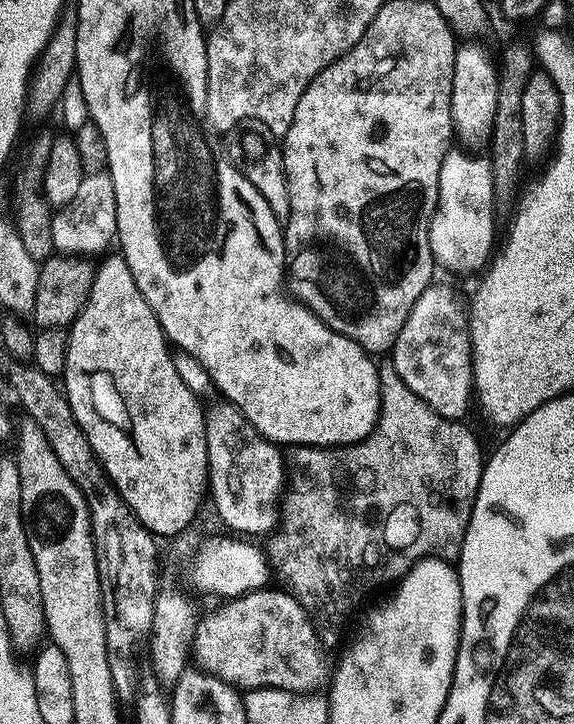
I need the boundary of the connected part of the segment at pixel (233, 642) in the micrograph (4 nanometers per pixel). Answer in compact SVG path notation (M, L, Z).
M283 590L246 592L223 601L221 608L209 616L201 615L191 640L191 655L195 667L219 680L225 680L237 690L254 688L281 688L287 692L312 692L324 680L324 660L320 657L322 645L316 639L316 630L309 613L293 596Z

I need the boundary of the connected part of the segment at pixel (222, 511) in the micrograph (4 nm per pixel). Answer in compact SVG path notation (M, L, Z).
M219 403L207 405L204 413L210 504L212 500L221 522L233 528L228 530L256 538L252 536L271 531L277 521L278 495L286 480L286 460L281 449L265 438L233 404Z

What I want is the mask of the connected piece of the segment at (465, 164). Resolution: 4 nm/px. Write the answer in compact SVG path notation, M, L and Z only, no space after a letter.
M449 151L447 158L442 162L438 182L438 202L428 227L430 250L433 261L439 267L441 264L448 272L476 272L480 267L483 269L489 263L493 255L492 239L498 235L492 213L492 166L487 159L479 160L476 156L467 156L464 152L456 151Z

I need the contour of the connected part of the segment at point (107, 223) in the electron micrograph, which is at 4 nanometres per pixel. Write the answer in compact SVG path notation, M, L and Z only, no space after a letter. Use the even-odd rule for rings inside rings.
M109 171L87 173L78 191L68 205L61 207L60 216L52 225L53 247L62 254L91 256L102 251L117 237L117 200L112 192Z

